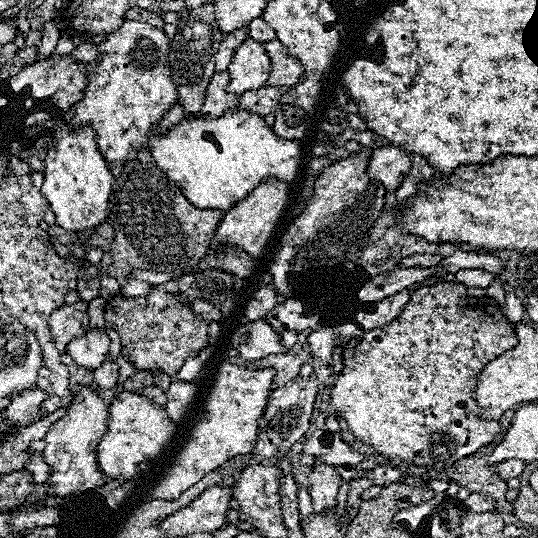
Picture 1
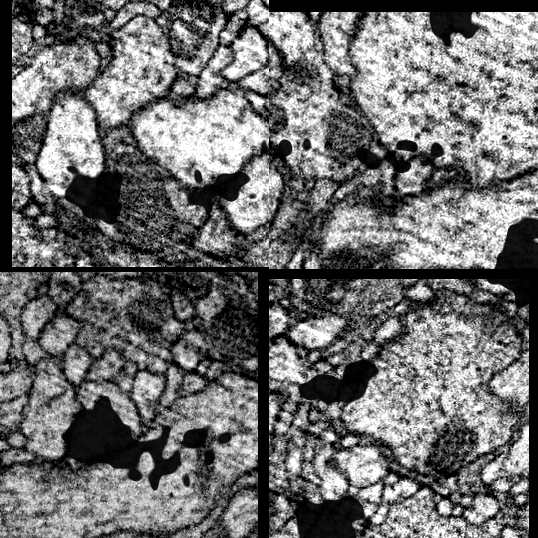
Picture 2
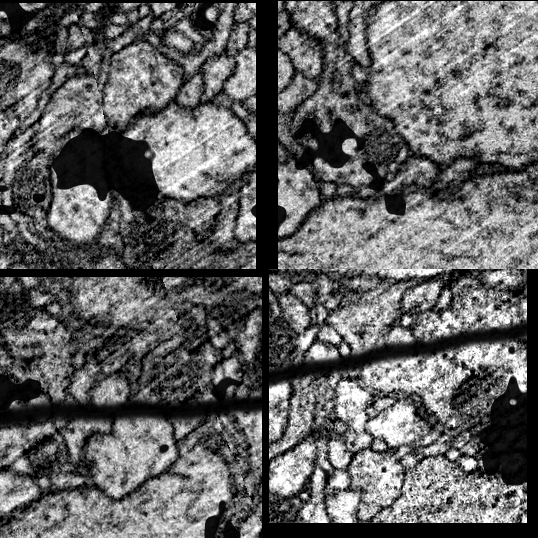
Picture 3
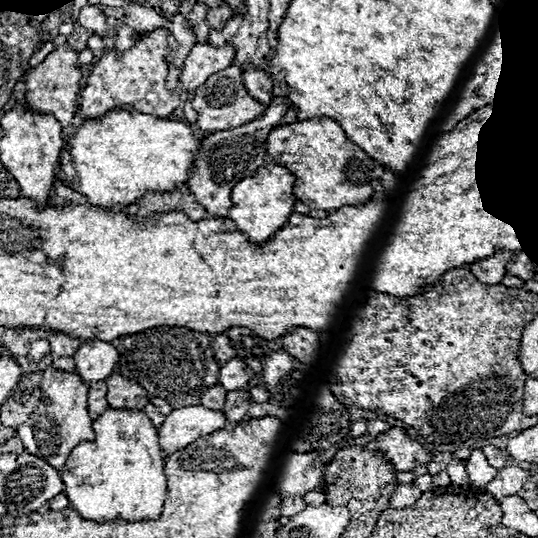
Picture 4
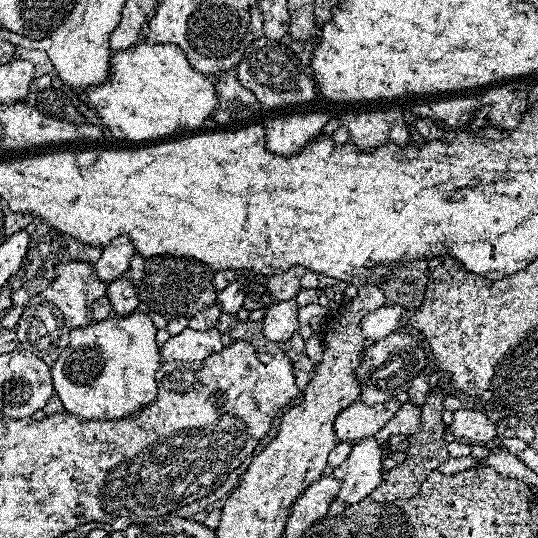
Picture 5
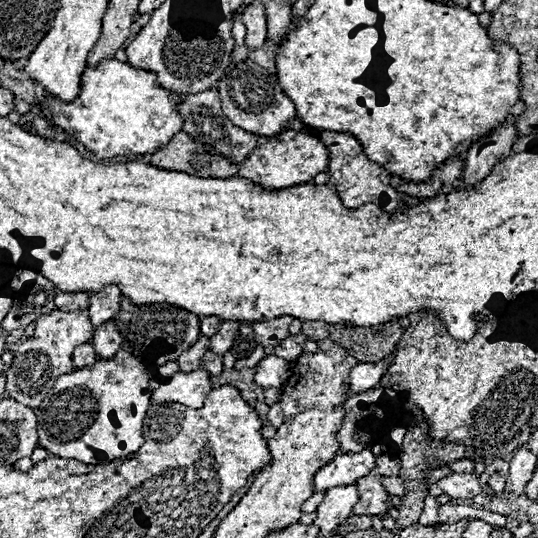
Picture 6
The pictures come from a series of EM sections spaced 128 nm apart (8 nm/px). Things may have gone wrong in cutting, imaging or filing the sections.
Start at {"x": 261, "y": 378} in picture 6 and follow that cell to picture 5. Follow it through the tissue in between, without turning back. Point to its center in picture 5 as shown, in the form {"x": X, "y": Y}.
{"x": 281, "y": 323}

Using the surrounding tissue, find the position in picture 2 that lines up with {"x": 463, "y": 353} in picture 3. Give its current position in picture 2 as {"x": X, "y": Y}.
{"x": 443, "y": 397}

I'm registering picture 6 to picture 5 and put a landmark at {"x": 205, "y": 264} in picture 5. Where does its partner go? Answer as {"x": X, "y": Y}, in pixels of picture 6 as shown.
{"x": 188, "y": 309}

